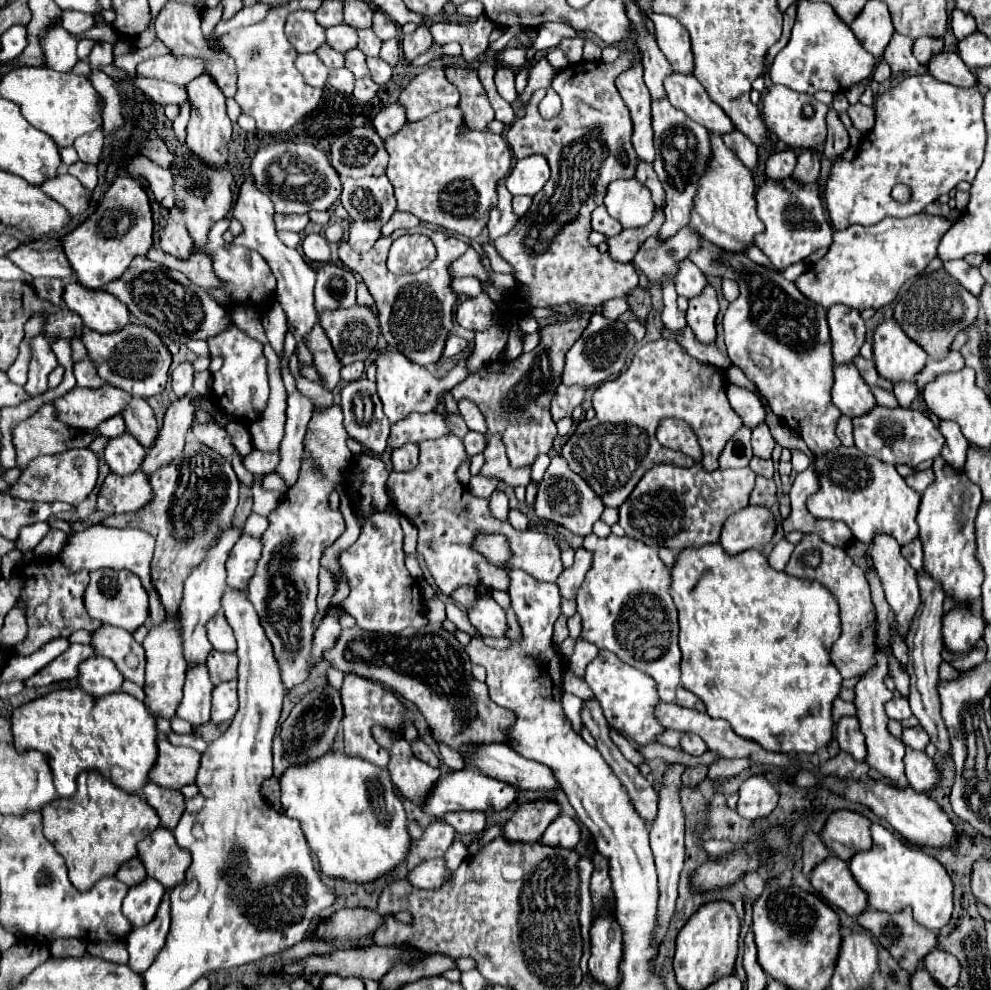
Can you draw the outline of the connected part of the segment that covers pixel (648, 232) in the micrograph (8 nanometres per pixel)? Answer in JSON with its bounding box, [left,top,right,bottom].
[607,211,665,263]

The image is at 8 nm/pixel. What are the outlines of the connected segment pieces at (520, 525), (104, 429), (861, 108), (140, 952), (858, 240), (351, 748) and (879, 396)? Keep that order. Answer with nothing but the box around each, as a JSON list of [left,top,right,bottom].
[[508,509,528,531],[97,415,125,437],[847,103,875,135],[127,889,171,973],[795,211,955,311],[341,675,415,769],[871,389,899,409]]

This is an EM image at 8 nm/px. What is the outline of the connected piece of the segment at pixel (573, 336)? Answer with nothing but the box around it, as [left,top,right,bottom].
[451,319,589,467]

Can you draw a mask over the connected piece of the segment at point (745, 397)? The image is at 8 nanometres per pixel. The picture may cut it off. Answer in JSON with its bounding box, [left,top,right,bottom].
[727,385,765,429]

